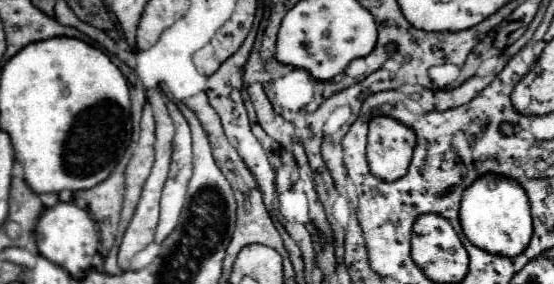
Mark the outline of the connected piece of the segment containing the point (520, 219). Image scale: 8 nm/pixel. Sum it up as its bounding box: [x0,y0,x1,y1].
[459,174,533,256]

